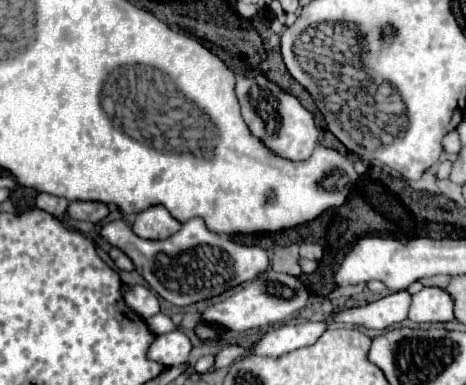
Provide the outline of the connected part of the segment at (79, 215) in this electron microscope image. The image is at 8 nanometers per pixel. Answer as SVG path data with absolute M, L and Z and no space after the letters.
M71 202L67 208L67 214L73 220L87 220L87 222L95 224L95 222L103 220L109 214L109 210L101 202Z

